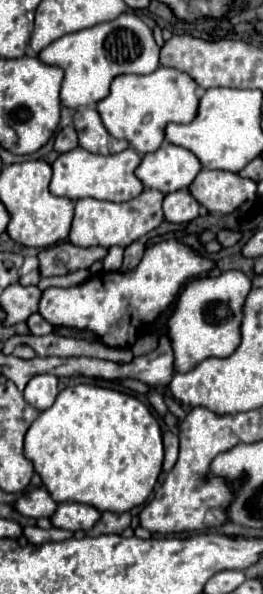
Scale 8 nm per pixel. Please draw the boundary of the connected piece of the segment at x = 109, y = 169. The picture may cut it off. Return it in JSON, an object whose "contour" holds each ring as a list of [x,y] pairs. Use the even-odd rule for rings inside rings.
{"contour":[[[74,148],[66,154],[60,154],[52,164],[52,182],[50,192],[54,196],[64,196],[70,200],[80,198],[96,198],[96,200],[110,200],[110,202],[128,202],[142,192],[142,182],[134,176],[136,166],[140,164],[140,156],[128,148],[120,154],[98,156],[84,148]]]}

